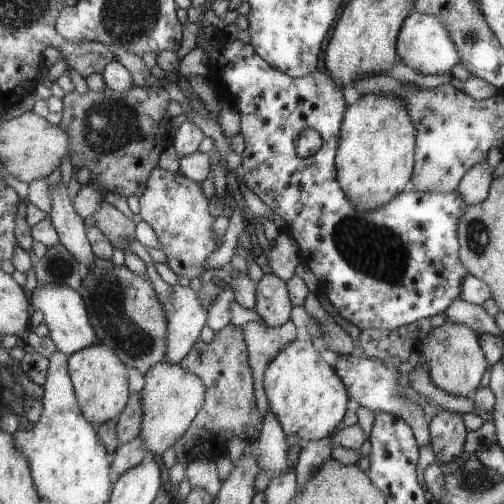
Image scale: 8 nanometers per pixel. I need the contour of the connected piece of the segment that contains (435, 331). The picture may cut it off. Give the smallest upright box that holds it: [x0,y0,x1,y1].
[422,323,488,398]

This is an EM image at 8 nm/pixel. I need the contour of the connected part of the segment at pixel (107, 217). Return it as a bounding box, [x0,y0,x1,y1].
[94,201,136,254]

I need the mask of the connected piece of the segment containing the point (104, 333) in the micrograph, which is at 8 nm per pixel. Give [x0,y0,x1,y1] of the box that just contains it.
[78,257,168,374]

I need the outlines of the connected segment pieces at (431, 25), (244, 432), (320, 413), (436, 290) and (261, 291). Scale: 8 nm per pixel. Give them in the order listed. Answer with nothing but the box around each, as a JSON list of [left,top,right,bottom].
[[397,11,460,74],[173,323,262,466],[263,339,350,442],[196,25,469,331],[254,274,293,328]]

